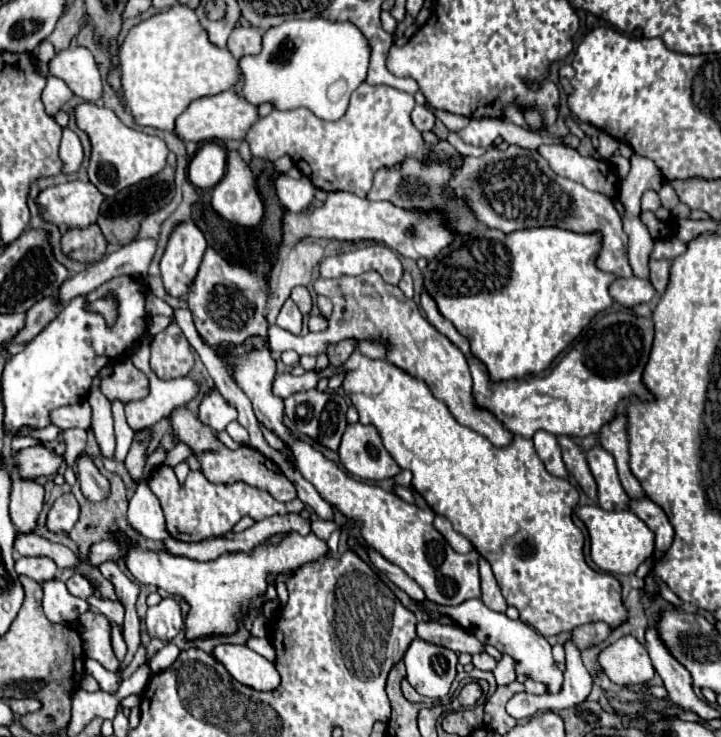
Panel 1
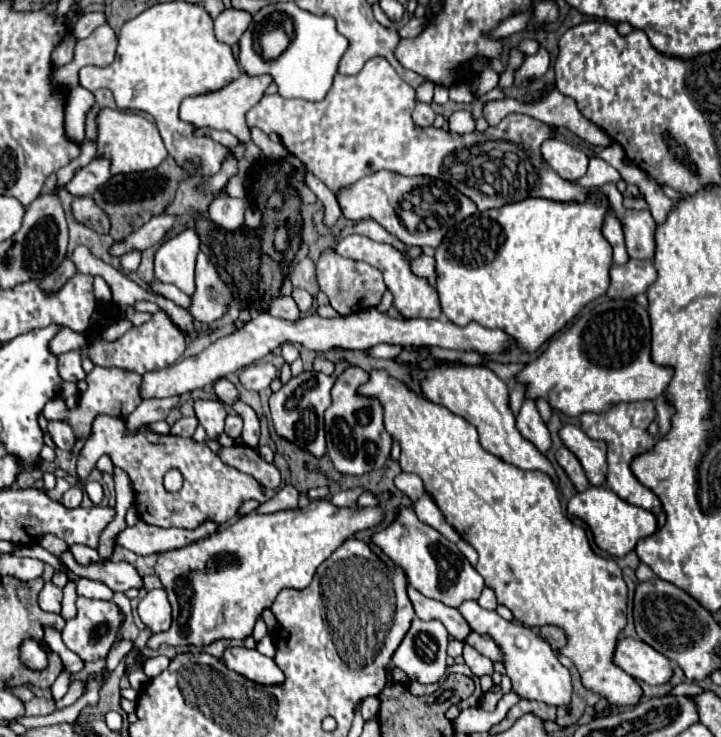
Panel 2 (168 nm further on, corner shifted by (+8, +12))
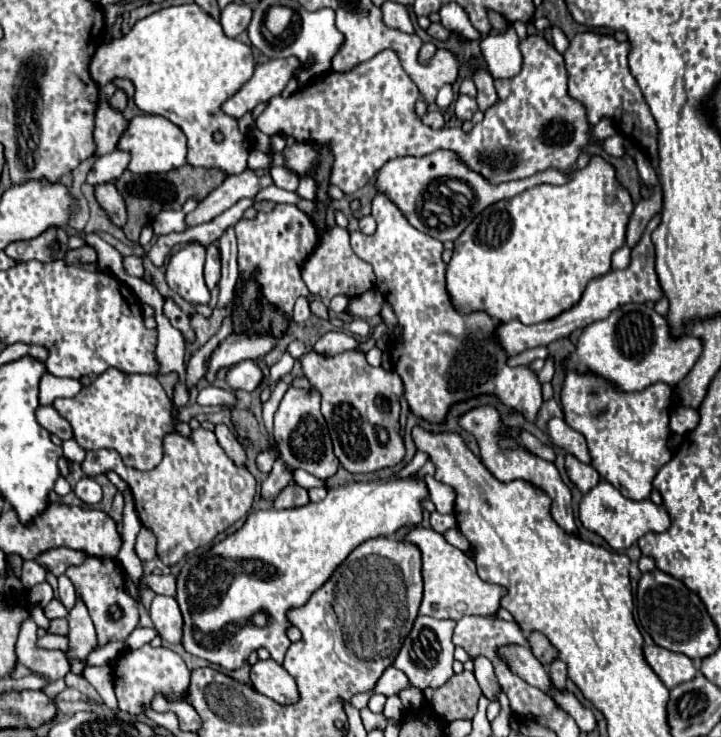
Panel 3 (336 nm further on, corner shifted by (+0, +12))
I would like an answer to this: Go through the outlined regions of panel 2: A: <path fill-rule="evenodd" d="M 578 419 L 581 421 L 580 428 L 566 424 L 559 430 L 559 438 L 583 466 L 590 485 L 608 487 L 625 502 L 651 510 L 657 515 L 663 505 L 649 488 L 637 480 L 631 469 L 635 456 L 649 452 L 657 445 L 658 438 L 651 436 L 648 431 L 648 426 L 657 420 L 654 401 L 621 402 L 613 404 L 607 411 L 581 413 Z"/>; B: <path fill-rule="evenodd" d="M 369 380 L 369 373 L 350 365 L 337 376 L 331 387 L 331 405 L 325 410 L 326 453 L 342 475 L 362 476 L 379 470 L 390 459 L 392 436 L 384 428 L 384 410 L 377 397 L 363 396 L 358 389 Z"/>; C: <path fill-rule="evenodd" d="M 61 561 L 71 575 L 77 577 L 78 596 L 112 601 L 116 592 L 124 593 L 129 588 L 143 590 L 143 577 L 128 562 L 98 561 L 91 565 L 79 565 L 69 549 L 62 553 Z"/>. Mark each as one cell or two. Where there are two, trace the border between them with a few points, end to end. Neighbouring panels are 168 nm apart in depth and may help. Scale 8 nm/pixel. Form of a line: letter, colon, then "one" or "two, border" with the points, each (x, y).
A: two, border (580, 429), (591, 438), (601, 441), (606, 446), (605, 459), (607, 469), (604, 485)
B: one
C: two, border (77, 578), (83, 576), (90, 579), (98, 579), (113, 593)

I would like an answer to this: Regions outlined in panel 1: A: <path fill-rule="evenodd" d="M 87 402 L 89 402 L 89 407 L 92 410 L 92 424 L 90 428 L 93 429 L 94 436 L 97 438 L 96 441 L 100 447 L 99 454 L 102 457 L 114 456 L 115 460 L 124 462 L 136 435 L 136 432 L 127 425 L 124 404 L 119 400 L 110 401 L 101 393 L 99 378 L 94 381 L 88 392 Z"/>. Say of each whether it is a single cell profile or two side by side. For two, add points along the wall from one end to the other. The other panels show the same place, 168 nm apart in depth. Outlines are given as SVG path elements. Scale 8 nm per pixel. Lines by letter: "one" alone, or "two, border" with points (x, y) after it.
A: two, border (112, 401), (111, 412), (115, 438), (113, 455)

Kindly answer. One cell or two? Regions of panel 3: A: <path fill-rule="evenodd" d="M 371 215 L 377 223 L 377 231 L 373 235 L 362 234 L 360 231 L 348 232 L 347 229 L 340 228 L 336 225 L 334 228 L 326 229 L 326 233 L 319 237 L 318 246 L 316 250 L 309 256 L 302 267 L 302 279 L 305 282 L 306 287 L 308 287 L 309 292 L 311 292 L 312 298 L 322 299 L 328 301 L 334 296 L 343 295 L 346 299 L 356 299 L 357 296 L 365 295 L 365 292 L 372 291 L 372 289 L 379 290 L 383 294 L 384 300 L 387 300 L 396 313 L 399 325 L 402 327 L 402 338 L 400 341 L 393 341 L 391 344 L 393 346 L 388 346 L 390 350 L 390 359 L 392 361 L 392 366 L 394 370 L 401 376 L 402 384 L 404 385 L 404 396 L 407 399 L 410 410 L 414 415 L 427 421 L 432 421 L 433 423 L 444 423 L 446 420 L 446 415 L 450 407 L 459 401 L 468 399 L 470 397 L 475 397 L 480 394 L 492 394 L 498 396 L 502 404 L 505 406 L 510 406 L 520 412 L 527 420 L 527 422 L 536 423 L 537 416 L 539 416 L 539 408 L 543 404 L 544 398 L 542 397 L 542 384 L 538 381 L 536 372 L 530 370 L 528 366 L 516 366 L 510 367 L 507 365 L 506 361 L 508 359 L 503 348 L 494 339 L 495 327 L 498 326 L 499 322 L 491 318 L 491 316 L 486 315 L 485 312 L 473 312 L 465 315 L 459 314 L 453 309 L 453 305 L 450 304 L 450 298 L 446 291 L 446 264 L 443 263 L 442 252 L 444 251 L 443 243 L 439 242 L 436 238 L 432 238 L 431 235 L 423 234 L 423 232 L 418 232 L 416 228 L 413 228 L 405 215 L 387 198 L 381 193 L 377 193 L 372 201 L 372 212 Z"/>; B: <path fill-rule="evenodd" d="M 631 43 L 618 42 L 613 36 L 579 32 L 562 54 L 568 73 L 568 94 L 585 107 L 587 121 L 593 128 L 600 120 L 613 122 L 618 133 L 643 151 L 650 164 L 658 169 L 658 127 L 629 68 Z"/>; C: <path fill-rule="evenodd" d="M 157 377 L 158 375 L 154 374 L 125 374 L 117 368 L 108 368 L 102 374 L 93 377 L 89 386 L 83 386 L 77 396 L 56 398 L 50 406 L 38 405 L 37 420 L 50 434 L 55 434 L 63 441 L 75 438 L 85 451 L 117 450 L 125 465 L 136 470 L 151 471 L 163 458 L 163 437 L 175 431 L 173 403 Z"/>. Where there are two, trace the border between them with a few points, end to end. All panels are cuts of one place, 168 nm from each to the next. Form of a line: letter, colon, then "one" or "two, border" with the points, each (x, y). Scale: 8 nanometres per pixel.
A: two, border (350, 233), (350, 248), (373, 268), (376, 277), (375, 287)
B: one
C: two, border (52, 404), (52, 407), (71, 426), (74, 437)

